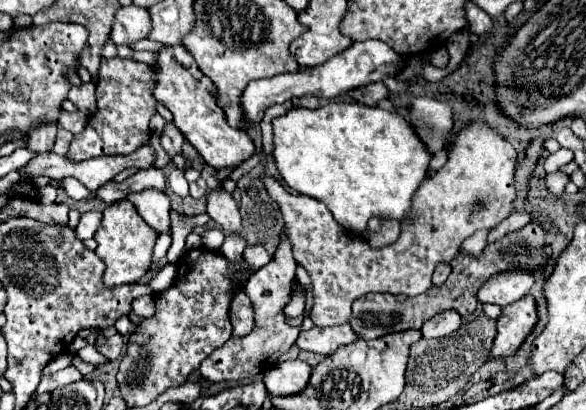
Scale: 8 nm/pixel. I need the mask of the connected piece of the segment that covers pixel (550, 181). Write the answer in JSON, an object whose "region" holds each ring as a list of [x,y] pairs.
{"region":[[[557,171],[557,173],[547,173],[547,175],[545,175],[545,187],[547,187],[547,191],[549,191],[553,197],[563,193],[567,181],[569,181],[569,177],[563,175],[563,173],[559,173],[559,171]]]}

